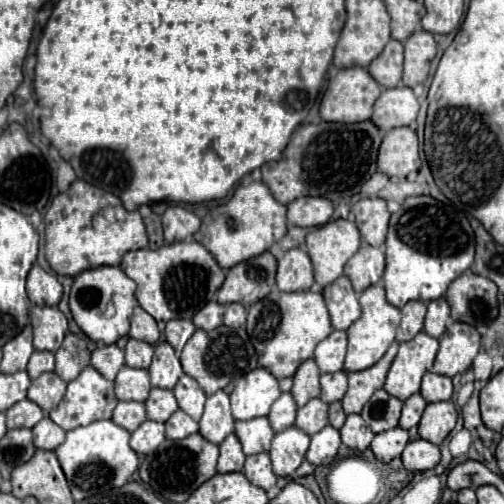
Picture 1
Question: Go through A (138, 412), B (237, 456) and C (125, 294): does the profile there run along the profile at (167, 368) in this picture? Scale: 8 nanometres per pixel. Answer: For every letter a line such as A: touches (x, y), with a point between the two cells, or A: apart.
A: apart
B: apart
C: apart

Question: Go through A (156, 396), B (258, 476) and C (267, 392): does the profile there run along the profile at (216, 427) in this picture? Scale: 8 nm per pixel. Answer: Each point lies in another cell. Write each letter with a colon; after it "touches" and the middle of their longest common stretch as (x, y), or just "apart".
A: apart
B: apart
C: touches (230, 407)

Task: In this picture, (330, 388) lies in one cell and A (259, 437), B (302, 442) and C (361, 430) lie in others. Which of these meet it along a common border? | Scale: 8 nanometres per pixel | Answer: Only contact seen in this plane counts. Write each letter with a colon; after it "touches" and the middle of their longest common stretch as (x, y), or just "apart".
A: apart
B: apart
C: apart

